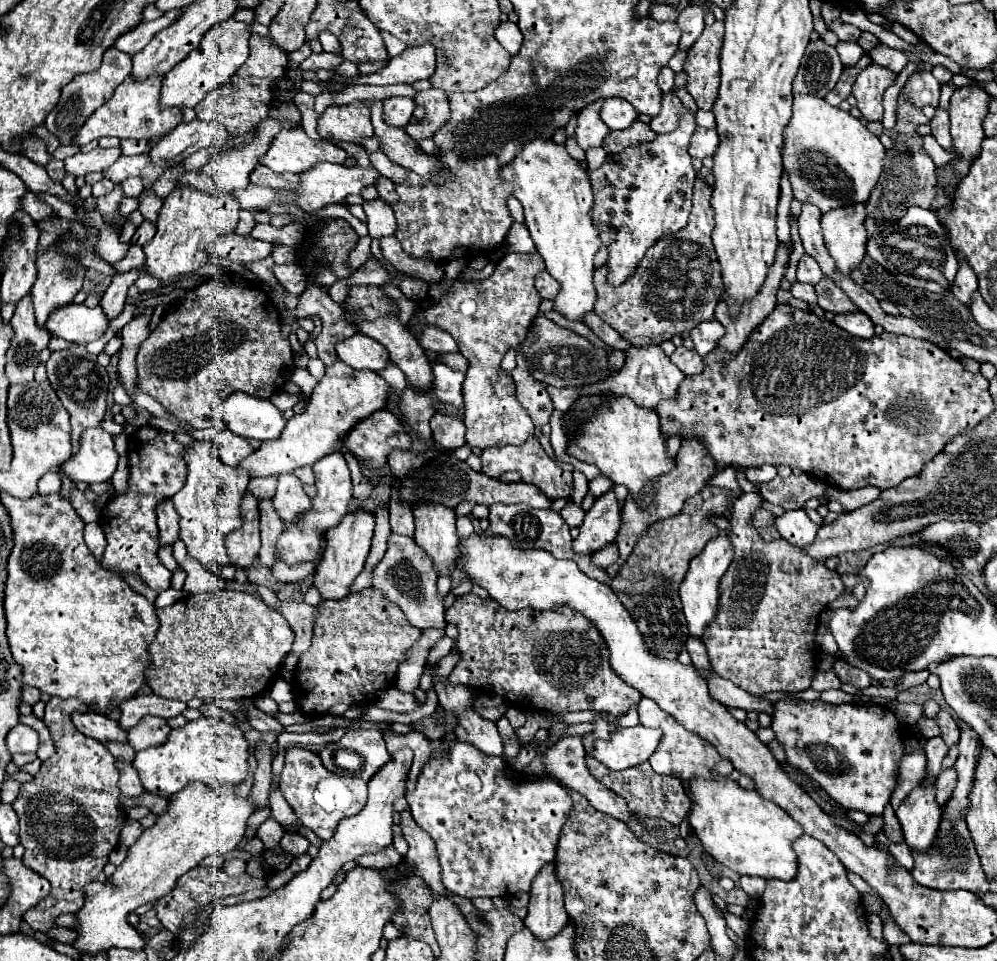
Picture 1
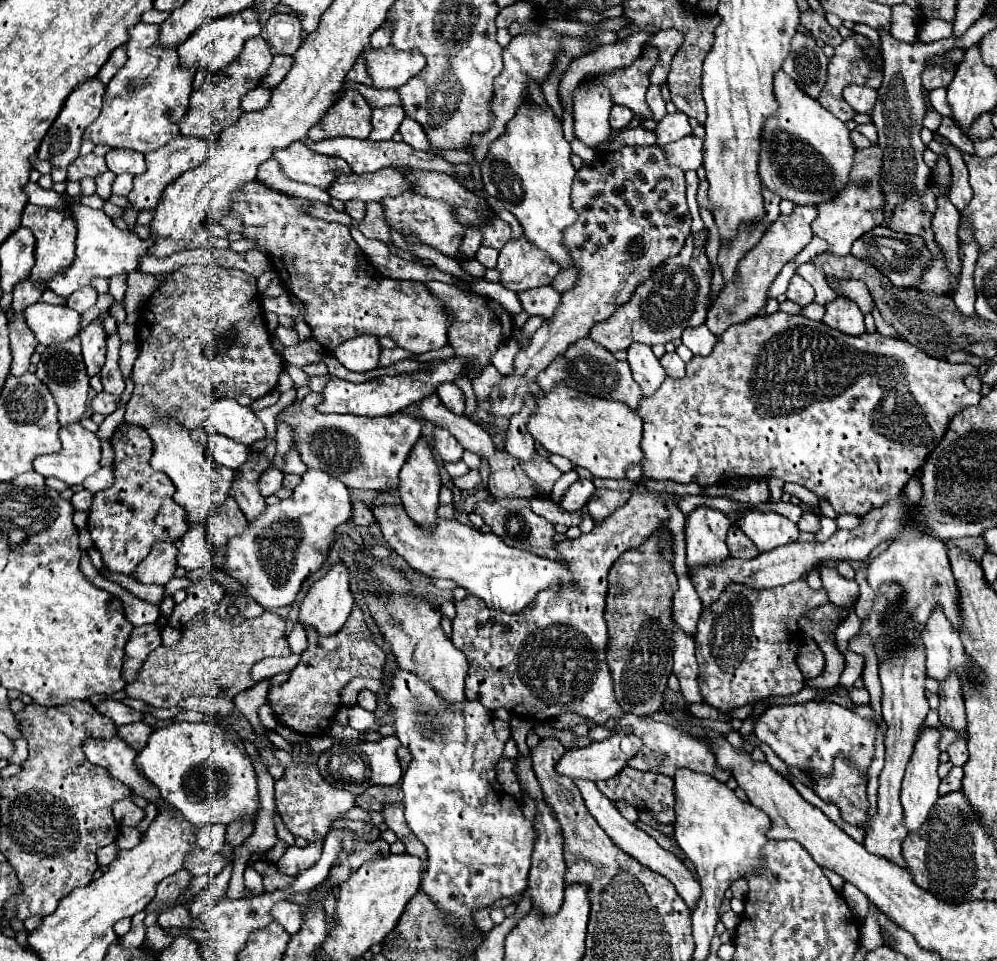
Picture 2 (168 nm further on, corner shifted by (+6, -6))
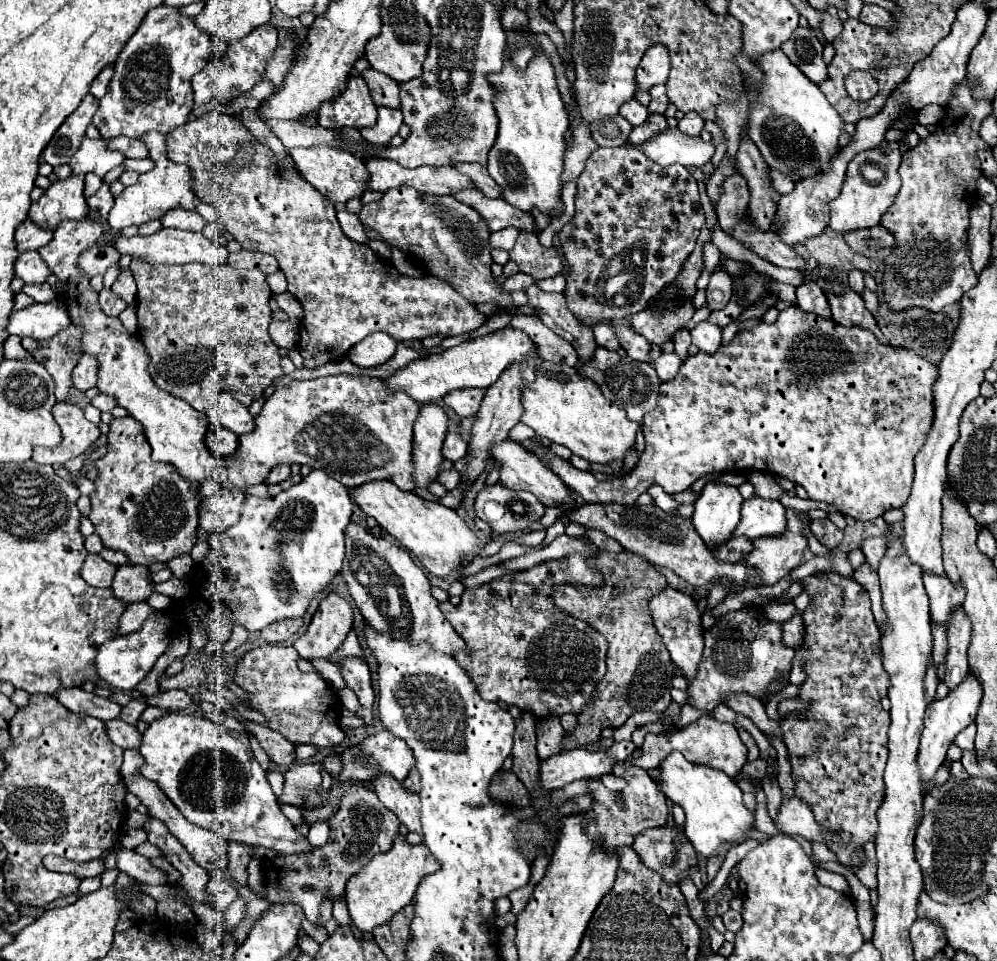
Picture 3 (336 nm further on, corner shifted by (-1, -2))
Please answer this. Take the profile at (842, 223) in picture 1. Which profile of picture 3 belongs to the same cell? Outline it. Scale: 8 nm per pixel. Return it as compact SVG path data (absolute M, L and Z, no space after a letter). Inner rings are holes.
M883 141L881 147L857 153L847 167L847 175L839 197L829 203L831 207L829 227L837 233L849 233L855 229L867 229L879 225L883 213L891 207L901 187L901 177L897 173L899 165L901 165L901 151L897 143Z

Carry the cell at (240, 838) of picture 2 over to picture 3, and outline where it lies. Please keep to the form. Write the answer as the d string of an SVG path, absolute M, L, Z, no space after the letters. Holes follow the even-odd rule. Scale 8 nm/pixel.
M229 841L229 873L243 885L247 885L247 873L245 867L251 861L253 847L247 843Z

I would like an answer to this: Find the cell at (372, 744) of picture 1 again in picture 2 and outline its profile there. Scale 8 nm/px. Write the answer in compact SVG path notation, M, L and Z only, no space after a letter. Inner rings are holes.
M394 735L382 737L382 741L376 741L376 743L360 743L360 753L364 753L372 775L368 783L356 789L358 793L362 793L370 785L396 785L400 781L402 769L396 757L398 747L400 747L400 741Z

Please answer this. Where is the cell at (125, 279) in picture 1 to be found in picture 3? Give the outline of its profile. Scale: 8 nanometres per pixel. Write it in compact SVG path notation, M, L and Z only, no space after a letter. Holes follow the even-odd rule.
M83 355L73 371L73 383L77 389L81 391L87 391L91 387L97 385L97 379L99 379L99 361L95 355Z

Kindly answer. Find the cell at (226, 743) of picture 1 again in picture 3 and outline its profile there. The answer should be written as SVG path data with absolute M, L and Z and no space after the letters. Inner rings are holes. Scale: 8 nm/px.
M169 713L147 727L139 753L145 759L143 775L155 781L191 823L215 831L225 841L269 847L281 855L311 851L307 839L281 813L267 773L253 757L247 733L231 731L205 717Z

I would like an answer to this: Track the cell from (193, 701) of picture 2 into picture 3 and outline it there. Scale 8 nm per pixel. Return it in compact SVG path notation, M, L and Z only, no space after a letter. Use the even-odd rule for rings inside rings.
M161 691L155 697L149 697L147 703L155 707L163 707L167 711L183 711L185 707L191 707L195 701L185 691Z

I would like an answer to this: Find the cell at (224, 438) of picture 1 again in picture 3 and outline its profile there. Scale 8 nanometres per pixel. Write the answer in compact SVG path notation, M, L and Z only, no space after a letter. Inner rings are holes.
M211 429L207 433L207 437L205 437L205 443L207 443L207 447L211 449L211 453L215 457L223 459L223 457L229 457L229 455L233 455L237 451L239 437L235 433L231 433L231 431L227 431L227 429L219 429L219 431Z

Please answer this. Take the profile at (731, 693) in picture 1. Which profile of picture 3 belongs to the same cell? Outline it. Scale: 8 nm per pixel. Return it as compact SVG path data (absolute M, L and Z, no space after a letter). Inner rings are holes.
M665 587L659 595L655 595L649 601L649 607L651 607L651 615L655 619L655 627L657 627L659 635L663 637L663 643L667 643L673 663L679 667L681 675L687 681L693 681L695 673L697 673L697 665L703 655L703 625L701 625L701 611L697 609L697 603L689 595L673 589L673 587Z

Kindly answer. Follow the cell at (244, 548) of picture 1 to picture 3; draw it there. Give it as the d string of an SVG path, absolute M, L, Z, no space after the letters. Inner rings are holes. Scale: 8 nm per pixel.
M221 487L207 503L199 507L199 527L207 533L219 533L233 527L241 517L245 493L231 493Z

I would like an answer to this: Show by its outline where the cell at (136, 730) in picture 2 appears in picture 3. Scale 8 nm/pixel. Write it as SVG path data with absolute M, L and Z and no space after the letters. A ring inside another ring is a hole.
M115 719L115 721L107 721L105 727L107 727L111 741L117 743L121 749L139 749L141 747L143 735L139 733L139 729L135 725L129 725L121 719Z

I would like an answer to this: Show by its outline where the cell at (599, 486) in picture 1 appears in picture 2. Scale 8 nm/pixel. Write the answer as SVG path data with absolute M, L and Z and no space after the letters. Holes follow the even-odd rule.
M578 479L576 483L572 483L572 485L566 489L566 493L564 493L562 499L558 501L558 505L562 505L562 507L568 509L568 511L584 509L584 505L586 505L588 497L592 495L592 491L594 491L592 481L588 481L588 479Z

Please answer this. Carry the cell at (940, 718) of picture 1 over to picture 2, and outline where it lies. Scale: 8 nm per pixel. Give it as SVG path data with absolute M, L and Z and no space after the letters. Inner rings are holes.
M956 741L954 745L950 745L948 755L950 755L952 765L962 767L966 763L966 741Z

